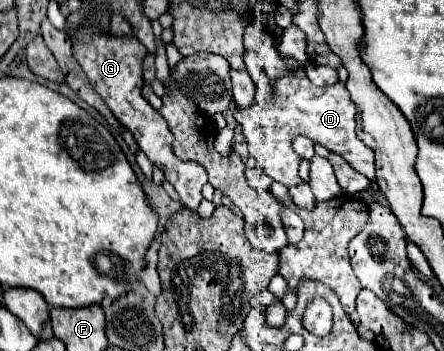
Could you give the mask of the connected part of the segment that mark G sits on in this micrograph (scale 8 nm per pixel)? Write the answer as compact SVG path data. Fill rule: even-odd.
M84 26L76 32L72 38L74 44L74 58L80 62L82 70L86 72L88 80L92 82L94 90L102 96L106 106L112 110L112 114L118 118L120 124L124 124L136 138L138 146L146 152L146 156L152 160L152 164L160 166L164 170L166 180L176 188L180 194L180 202L184 208L196 212L196 208L203 200L202 188L208 182L206 170L198 162L184 162L180 160L172 150L172 132L166 124L166 120L160 116L158 110L154 110L144 98L142 98L142 58L146 54L146 48L136 38L118 38L110 34L96 34L94 26Z

